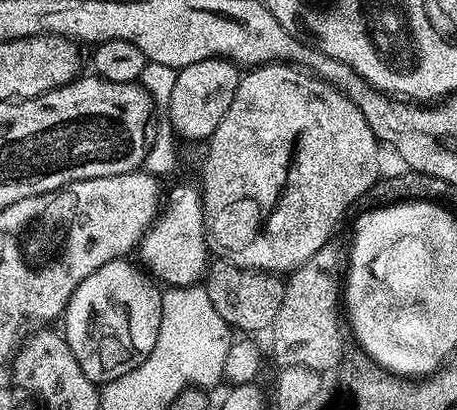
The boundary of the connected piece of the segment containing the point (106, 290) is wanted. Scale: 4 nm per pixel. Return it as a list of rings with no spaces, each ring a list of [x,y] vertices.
[[[129,258],[113,259],[108,265],[100,265],[96,273],[84,277],[80,285],[76,285],[76,293],[68,301],[64,312],[64,338],[72,349],[76,361],[80,361],[80,369],[86,376],[99,385],[105,385],[114,379],[124,377],[140,361],[152,353],[156,345],[156,337],[160,333],[160,317],[162,316],[162,291],[159,284],[137,262],[129,263]]]

